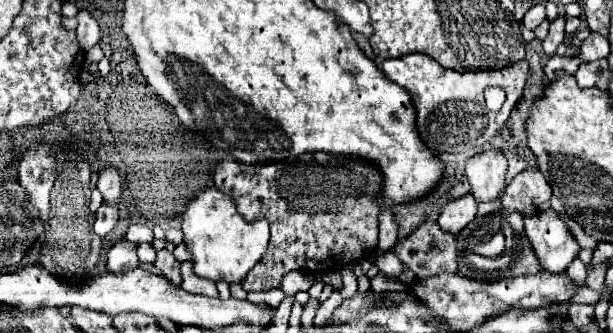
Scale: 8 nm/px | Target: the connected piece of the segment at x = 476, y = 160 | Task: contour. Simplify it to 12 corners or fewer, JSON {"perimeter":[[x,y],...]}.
{"perimeter":[[498,149],[466,161],[476,201],[496,201],[506,187],[506,157]]}

